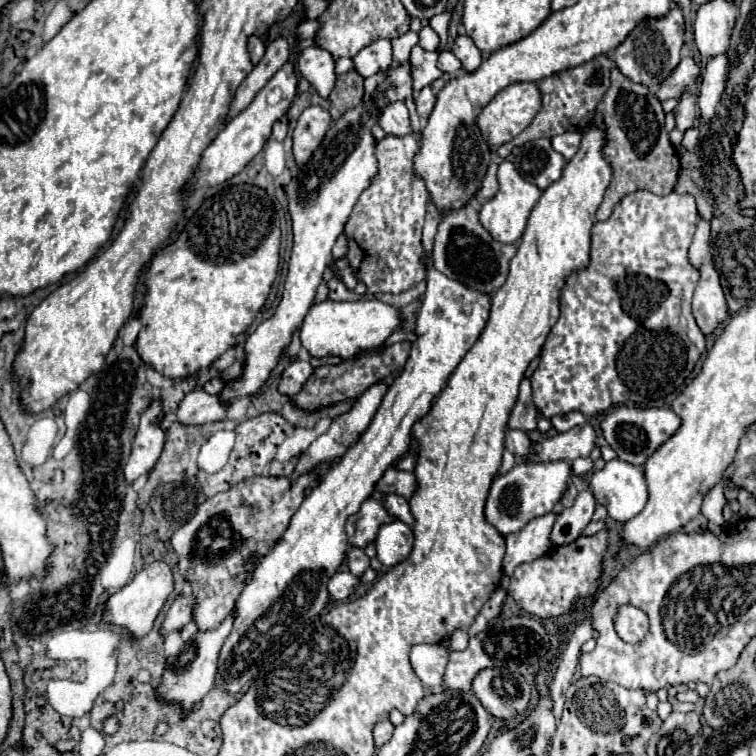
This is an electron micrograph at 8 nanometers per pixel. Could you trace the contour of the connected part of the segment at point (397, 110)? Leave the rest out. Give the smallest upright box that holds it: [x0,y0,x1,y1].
[380,102,414,136]

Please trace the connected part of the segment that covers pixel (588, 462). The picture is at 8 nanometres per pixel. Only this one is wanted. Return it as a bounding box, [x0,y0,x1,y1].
[572,458,594,476]

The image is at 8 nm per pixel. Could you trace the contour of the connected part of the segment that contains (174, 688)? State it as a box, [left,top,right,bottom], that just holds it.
[158,610,236,710]

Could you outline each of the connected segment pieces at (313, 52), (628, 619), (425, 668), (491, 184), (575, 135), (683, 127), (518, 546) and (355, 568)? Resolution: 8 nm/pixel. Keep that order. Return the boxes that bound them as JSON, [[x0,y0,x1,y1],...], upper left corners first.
[[298,46,336,96],[614,606,648,644],[410,644,448,694],[476,164,498,204],[552,132,582,160],[674,92,696,132],[502,512,556,574],[346,548,370,576]]

